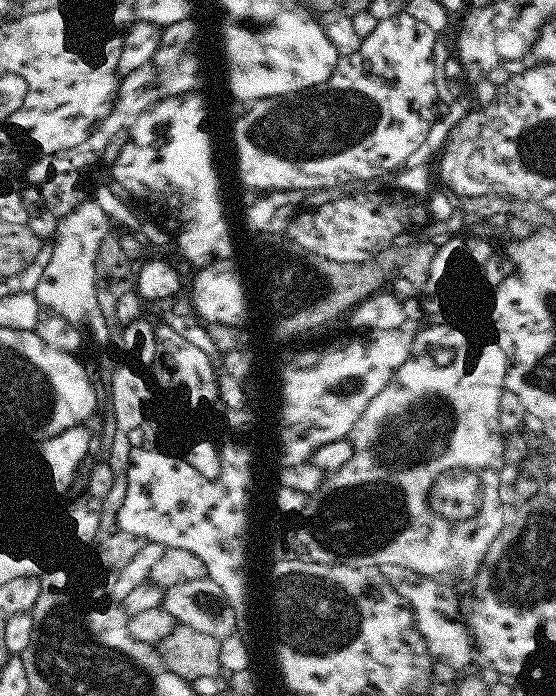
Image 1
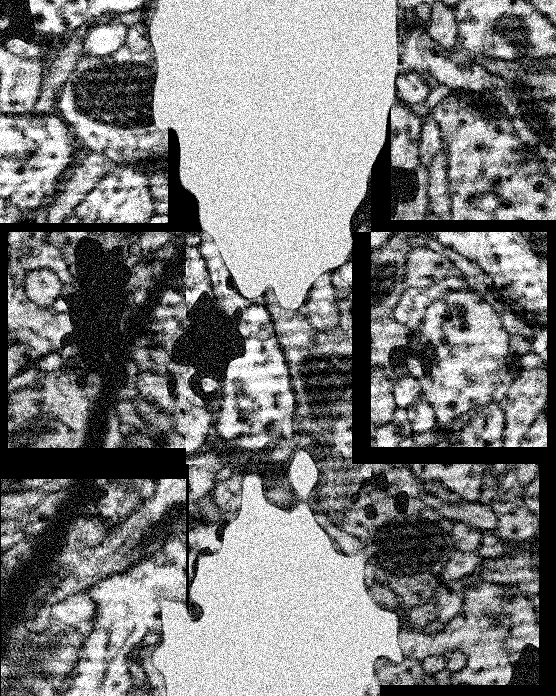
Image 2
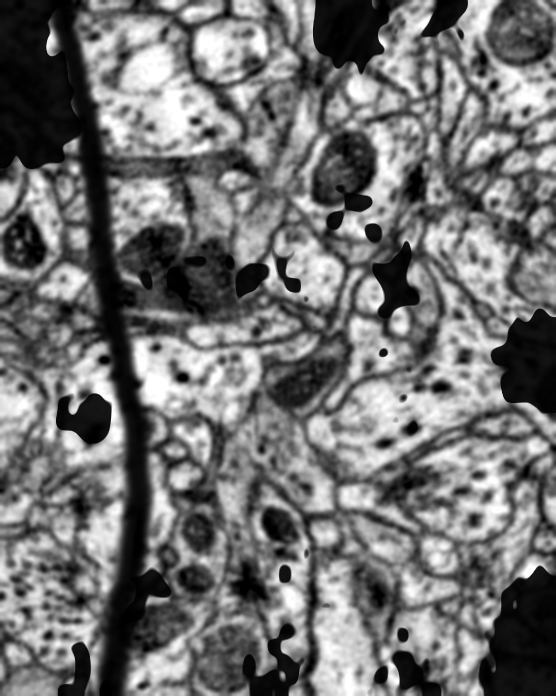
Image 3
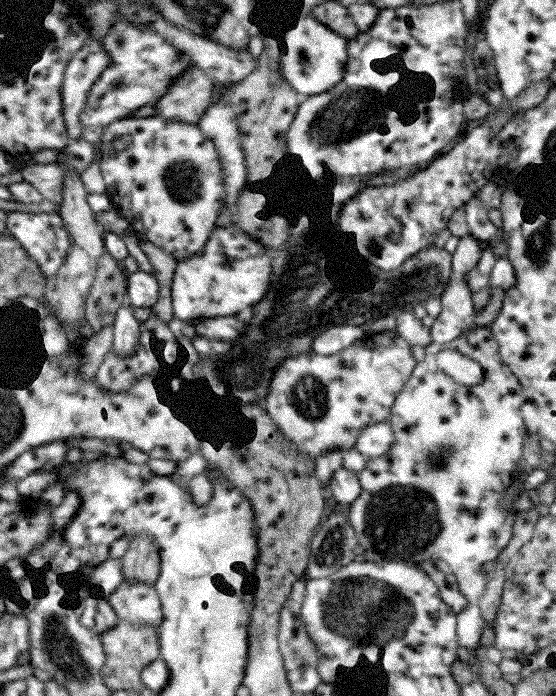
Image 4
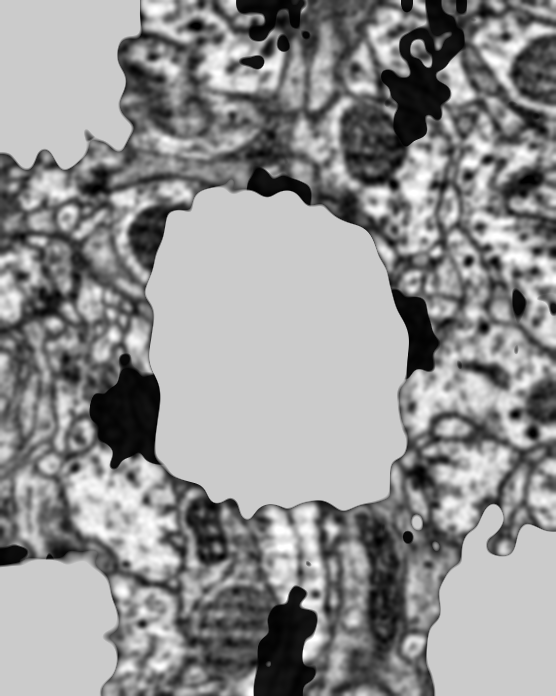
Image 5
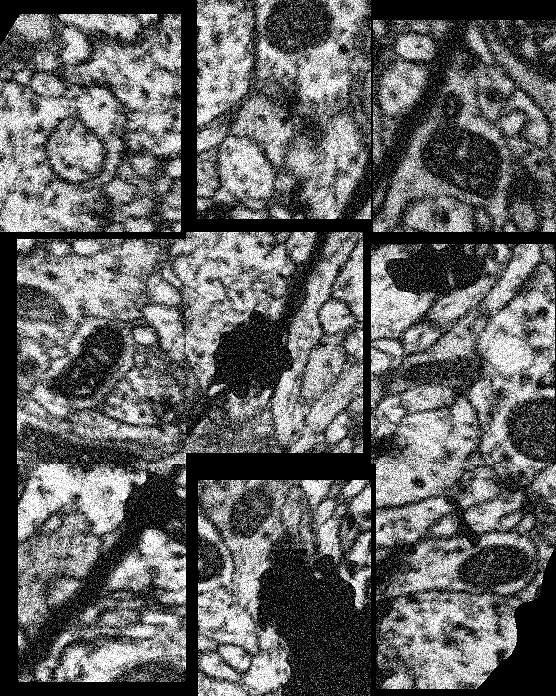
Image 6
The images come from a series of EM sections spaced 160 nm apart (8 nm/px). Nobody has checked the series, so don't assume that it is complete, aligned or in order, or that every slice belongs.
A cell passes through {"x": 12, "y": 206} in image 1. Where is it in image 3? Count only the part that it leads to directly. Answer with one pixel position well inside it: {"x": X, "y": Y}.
{"x": 476, "y": 253}

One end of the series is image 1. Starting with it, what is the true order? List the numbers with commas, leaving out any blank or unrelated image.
1, 4, 3, 5, 2, 6

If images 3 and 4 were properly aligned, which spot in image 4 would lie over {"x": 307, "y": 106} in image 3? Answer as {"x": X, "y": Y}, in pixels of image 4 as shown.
{"x": 246, "y": 103}

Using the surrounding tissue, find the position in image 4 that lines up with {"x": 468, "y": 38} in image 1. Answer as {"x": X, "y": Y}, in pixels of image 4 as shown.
{"x": 507, "y": 26}

